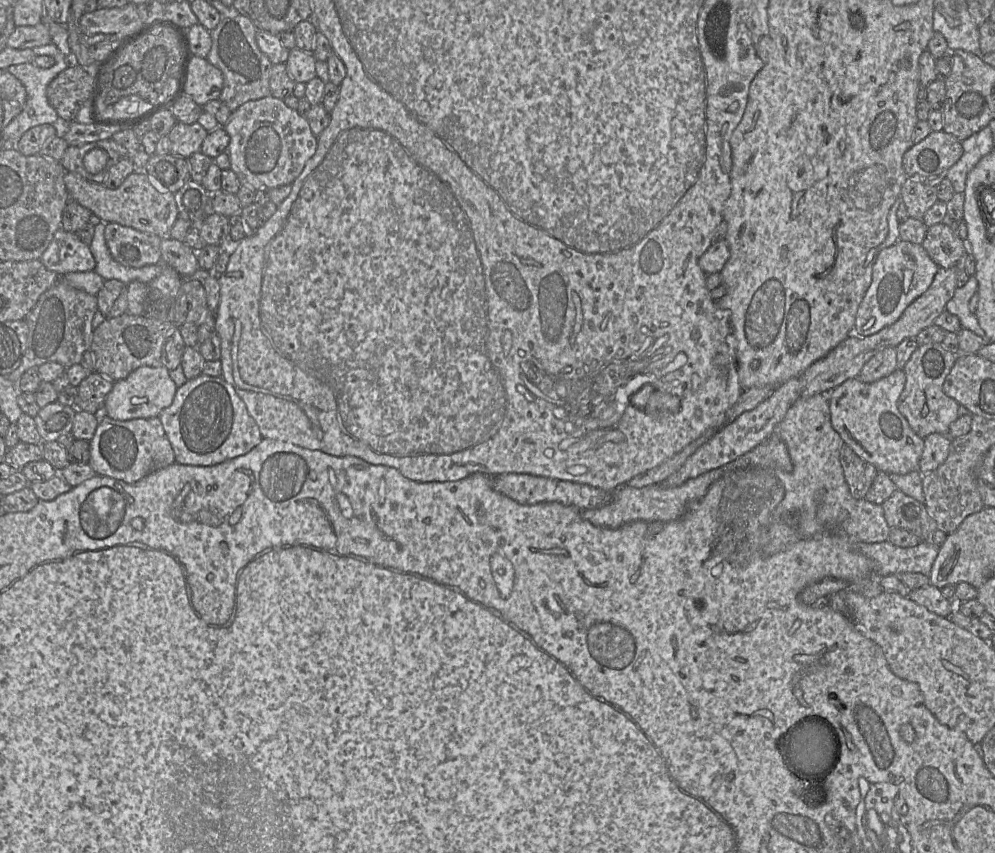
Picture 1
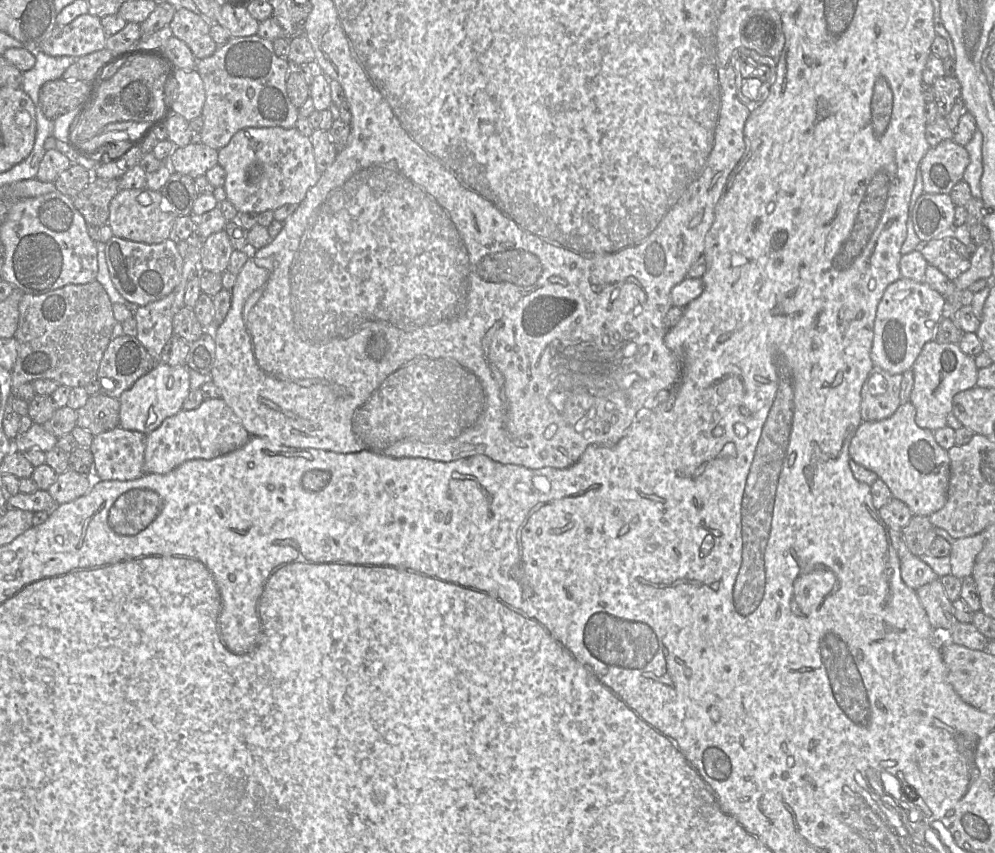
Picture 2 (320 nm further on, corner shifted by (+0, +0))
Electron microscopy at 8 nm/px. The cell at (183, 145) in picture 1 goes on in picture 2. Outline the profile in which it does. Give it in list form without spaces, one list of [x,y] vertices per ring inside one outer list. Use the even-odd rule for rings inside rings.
[[[190,143],[185,147],[175,147],[170,155],[173,172],[193,179],[205,176],[206,172],[218,164],[218,150],[203,143]]]

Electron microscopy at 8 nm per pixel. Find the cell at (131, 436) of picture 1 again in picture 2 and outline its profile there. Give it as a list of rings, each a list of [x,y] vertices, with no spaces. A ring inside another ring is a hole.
[[[121,426],[94,436],[90,450],[94,458],[94,479],[133,480],[144,475],[144,453],[147,435]]]

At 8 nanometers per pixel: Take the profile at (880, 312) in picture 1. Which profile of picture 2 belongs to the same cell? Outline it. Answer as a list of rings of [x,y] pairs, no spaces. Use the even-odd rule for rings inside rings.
[[[901,277],[890,284],[879,302],[874,322],[871,359],[892,374],[911,369],[923,346],[933,340],[935,330],[947,314],[947,300],[925,282]]]

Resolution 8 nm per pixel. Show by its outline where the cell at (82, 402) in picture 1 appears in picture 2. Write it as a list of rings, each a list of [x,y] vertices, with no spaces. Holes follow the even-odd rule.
[[[98,393],[77,411],[77,426],[90,432],[93,436],[112,430],[119,426],[119,399]]]

